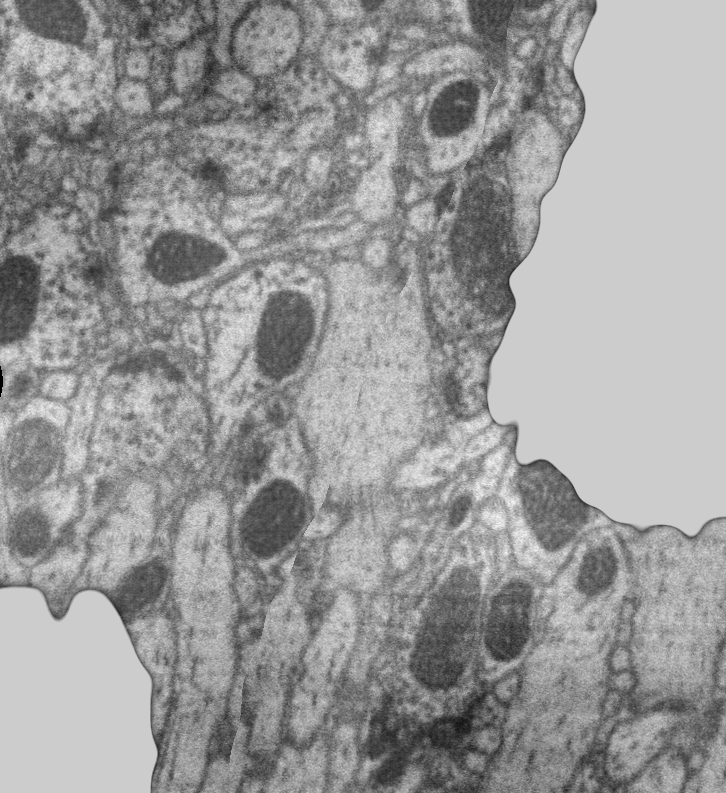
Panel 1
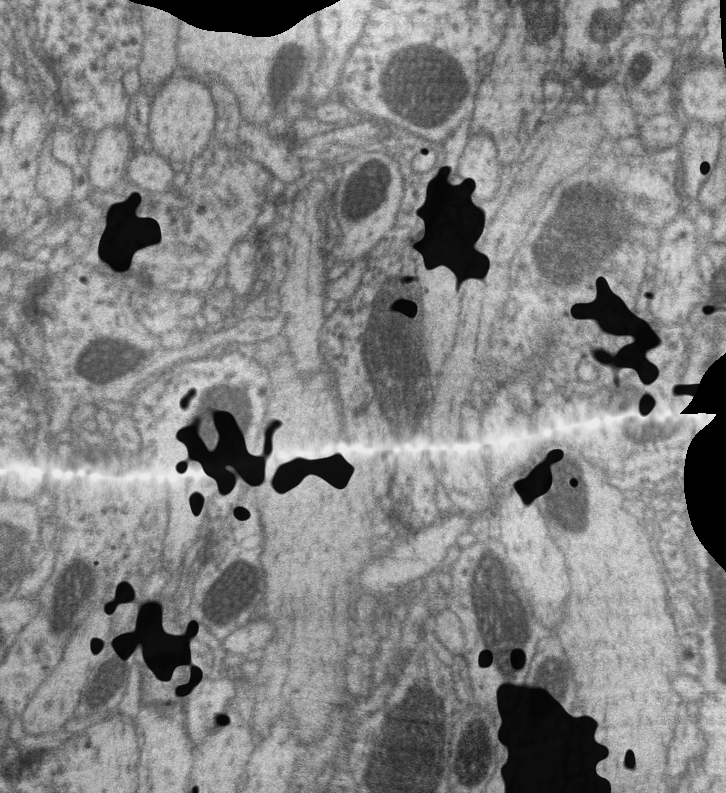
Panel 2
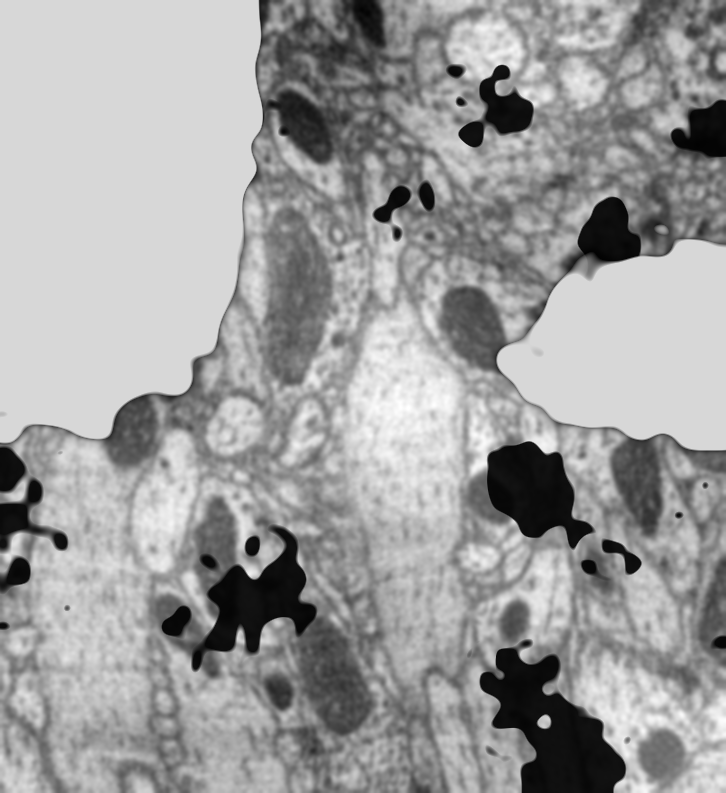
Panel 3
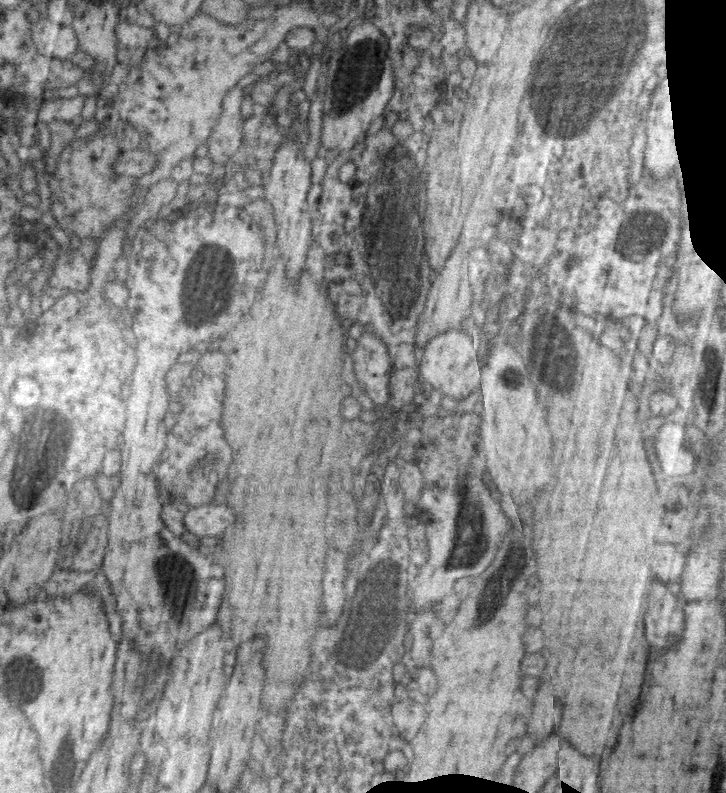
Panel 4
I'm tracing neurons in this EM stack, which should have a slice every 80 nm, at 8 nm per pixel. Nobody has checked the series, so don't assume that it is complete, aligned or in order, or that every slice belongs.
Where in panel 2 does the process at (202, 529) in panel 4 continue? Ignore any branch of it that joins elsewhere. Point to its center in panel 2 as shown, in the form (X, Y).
(253, 636)

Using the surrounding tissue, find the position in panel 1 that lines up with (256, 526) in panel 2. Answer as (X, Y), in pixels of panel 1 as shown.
(297, 449)

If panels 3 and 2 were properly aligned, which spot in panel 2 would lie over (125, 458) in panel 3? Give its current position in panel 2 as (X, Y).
(574, 537)

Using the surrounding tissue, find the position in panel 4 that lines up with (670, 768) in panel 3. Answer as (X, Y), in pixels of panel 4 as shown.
(14, 688)

